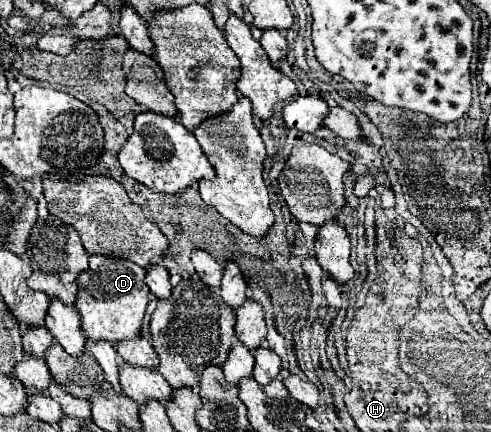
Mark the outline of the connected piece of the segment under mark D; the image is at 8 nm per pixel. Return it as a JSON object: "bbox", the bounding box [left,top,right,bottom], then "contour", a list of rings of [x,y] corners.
{"bbox":[76,256,148,344],"contour":[[[90,256],[90,266],[76,278],[78,294],[76,294],[76,308],[80,312],[80,326],[88,338],[94,340],[108,340],[112,344],[120,340],[128,340],[140,334],[140,324],[144,318],[144,310],[148,306],[148,286],[144,284],[144,268],[130,260],[110,258],[110,256]]]}

